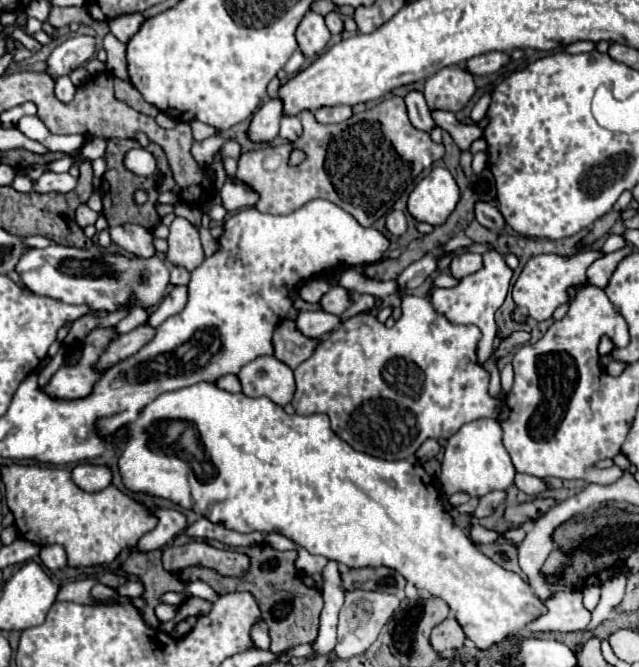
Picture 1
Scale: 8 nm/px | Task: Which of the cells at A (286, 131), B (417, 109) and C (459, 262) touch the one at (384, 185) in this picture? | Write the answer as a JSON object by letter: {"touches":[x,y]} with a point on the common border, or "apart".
{"A":{"touches":[302,130]},"B":{"touches":[410,119]},"C":"apart"}

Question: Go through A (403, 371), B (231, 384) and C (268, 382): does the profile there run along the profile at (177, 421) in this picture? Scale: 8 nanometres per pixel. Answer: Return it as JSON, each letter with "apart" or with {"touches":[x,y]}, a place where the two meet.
{"A":{"touches":[347,442]},"B":{"touches":[226,390]},"C":{"touches":[262,396]}}

